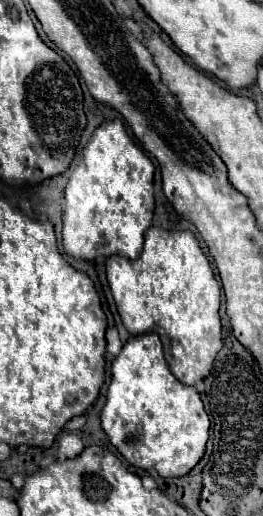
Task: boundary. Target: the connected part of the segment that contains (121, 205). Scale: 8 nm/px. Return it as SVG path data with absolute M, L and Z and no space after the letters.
M112 120L98 126L64 190L64 252L88 262L114 254L136 260L142 252L144 232L150 228L154 216L152 178L154 164L128 136L122 122Z

